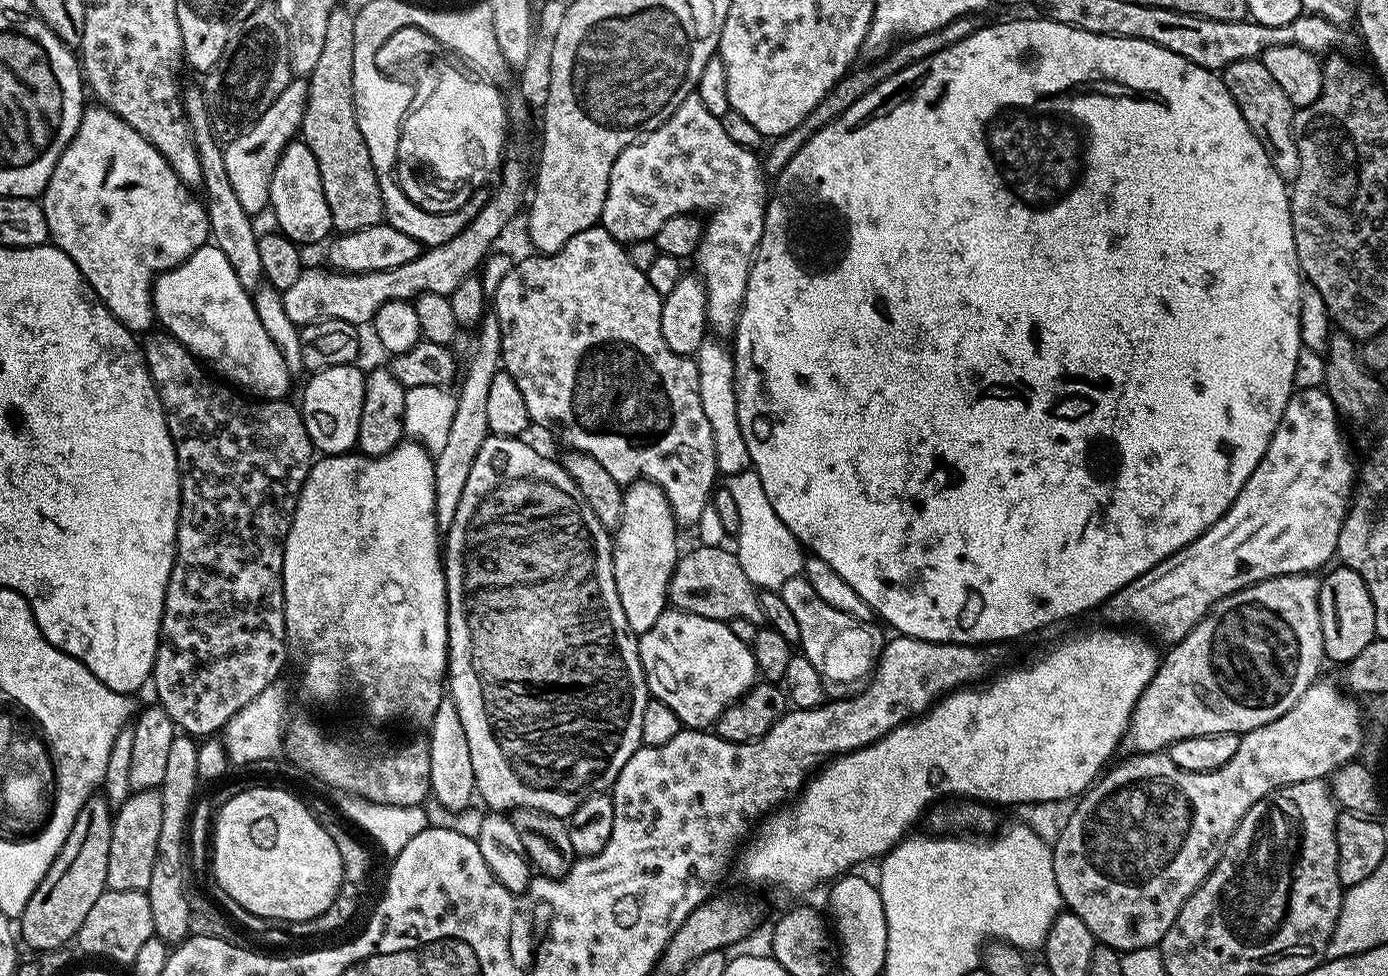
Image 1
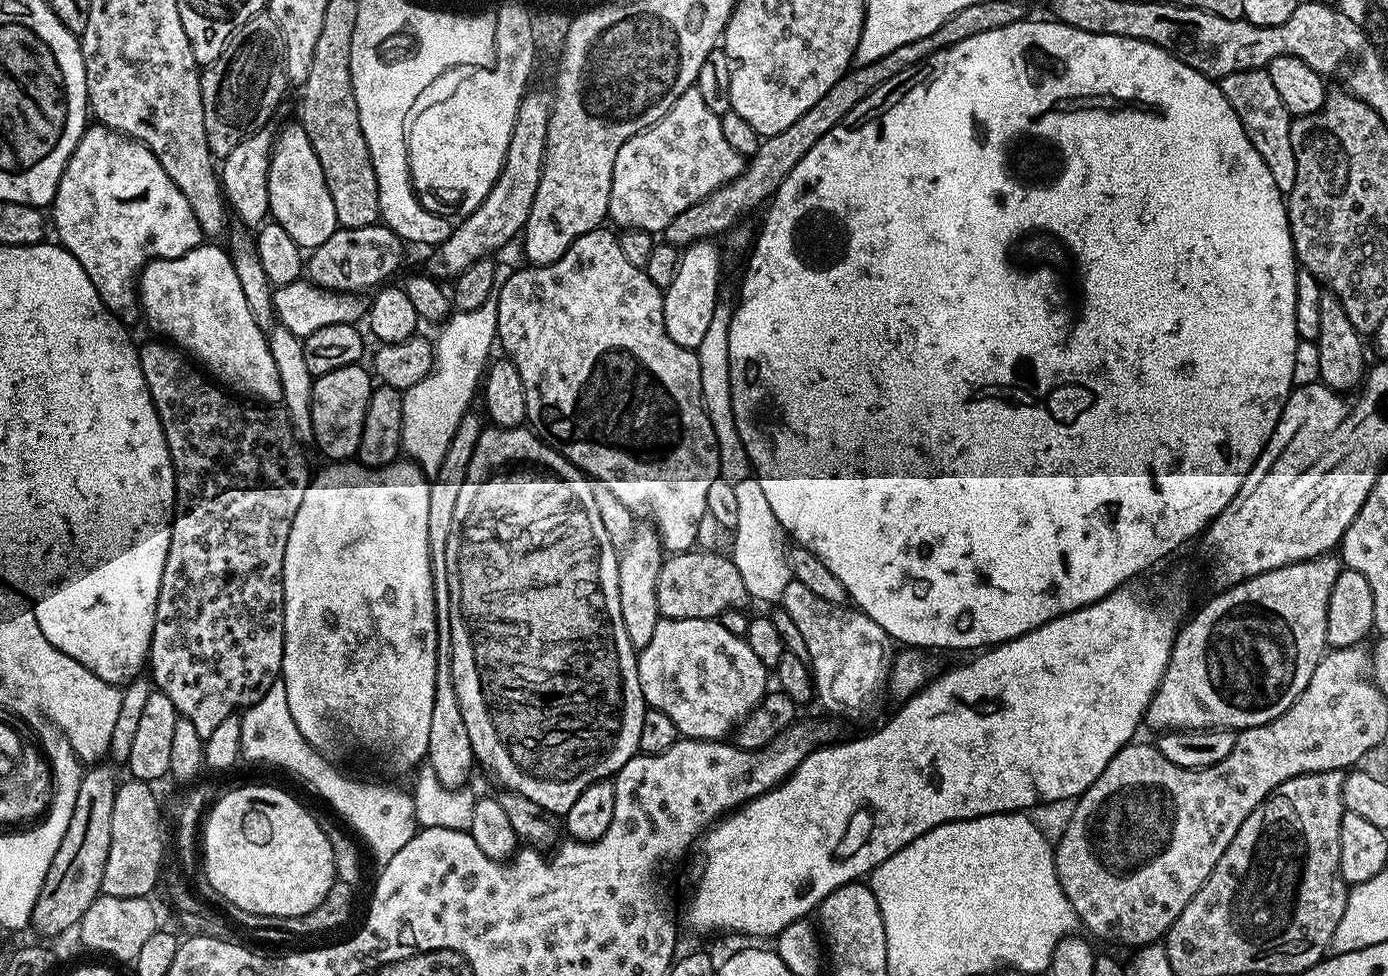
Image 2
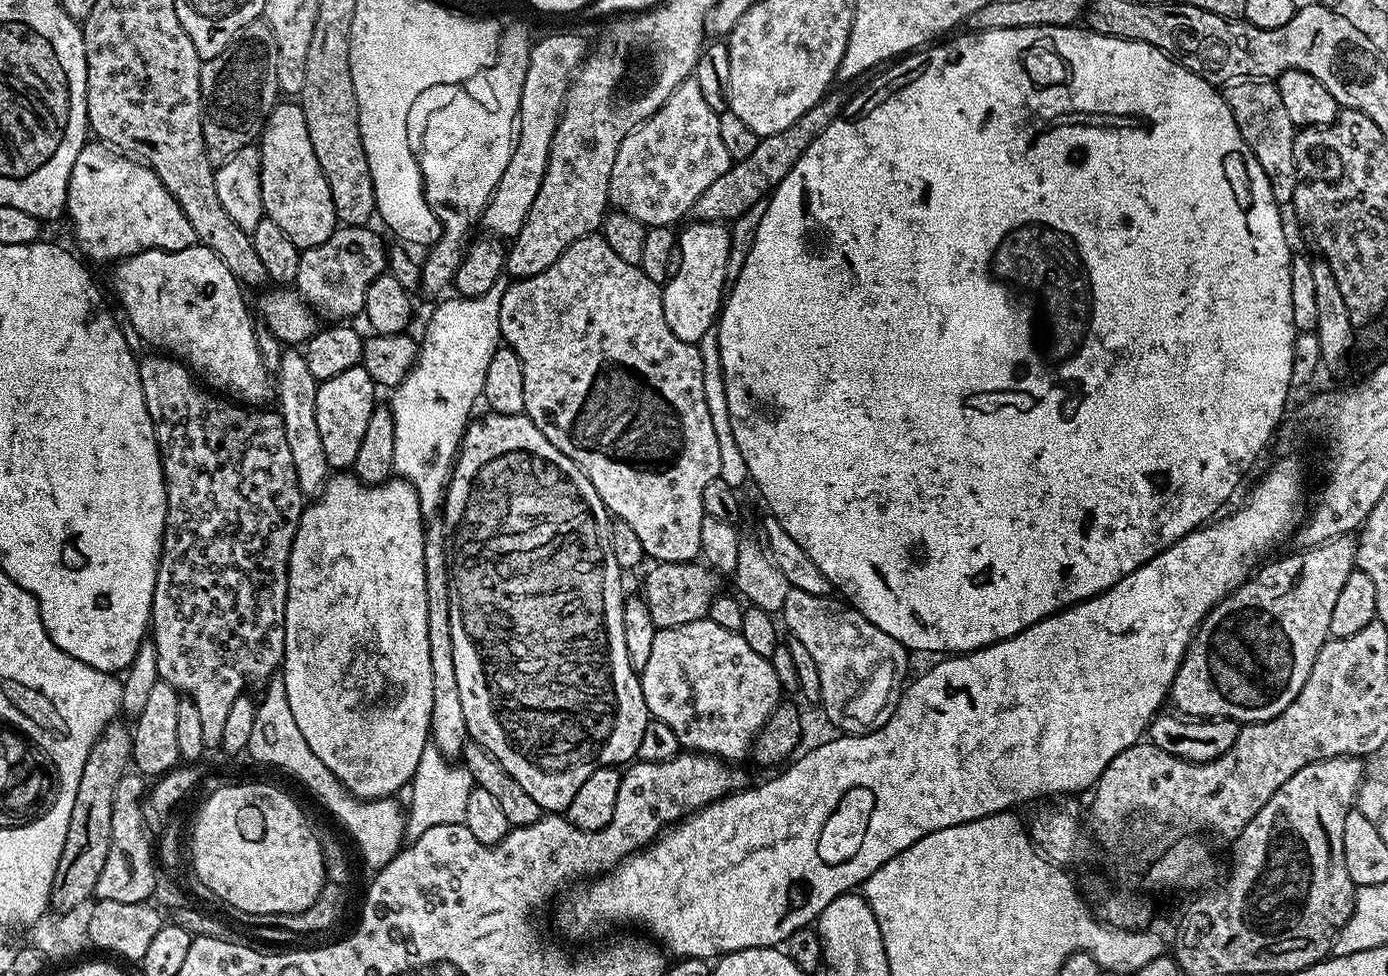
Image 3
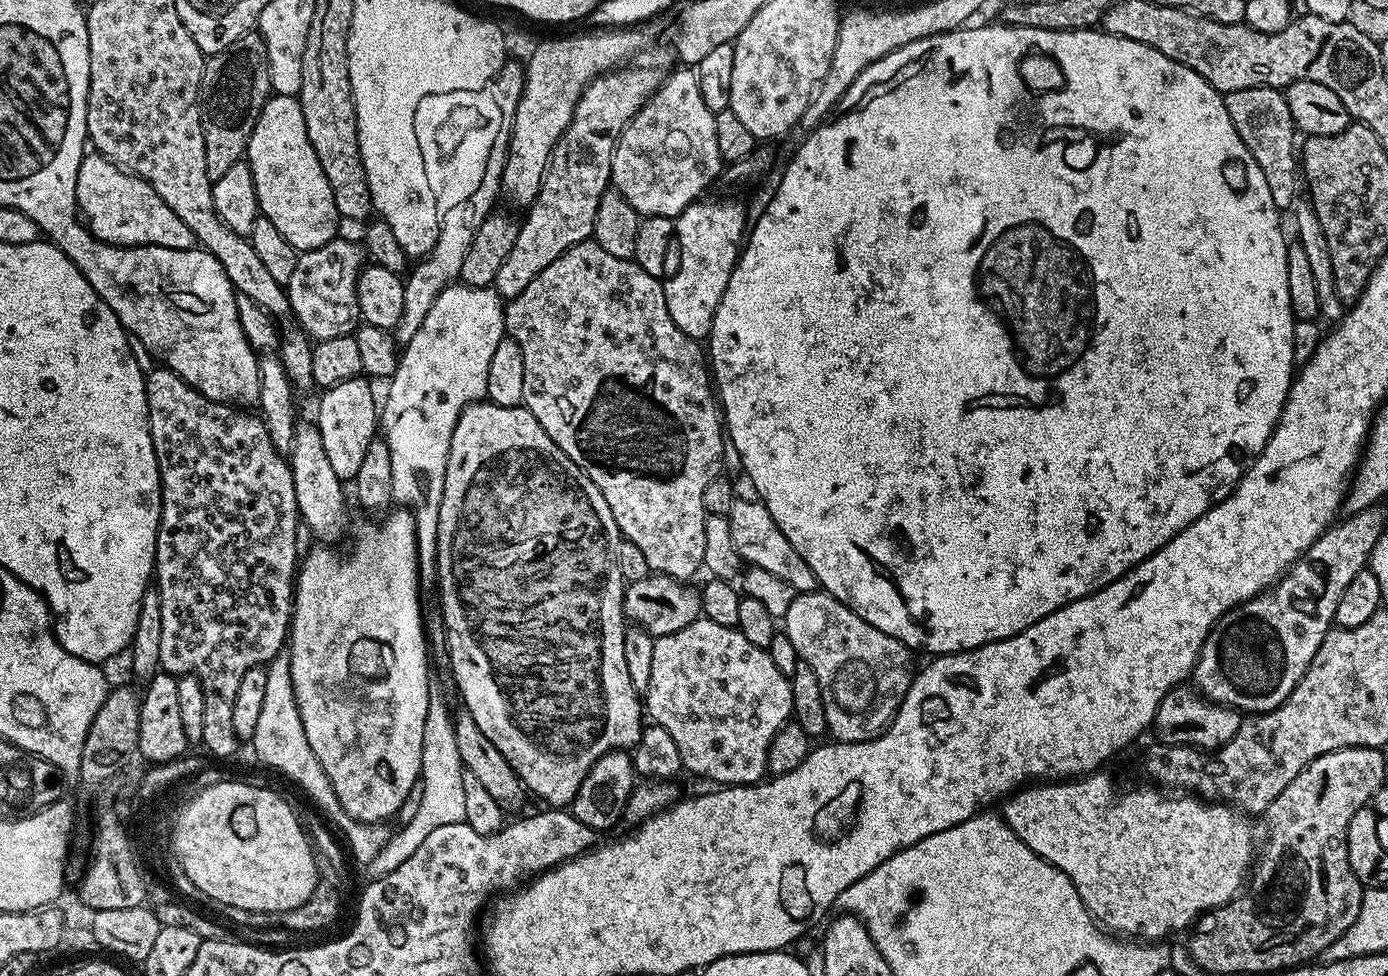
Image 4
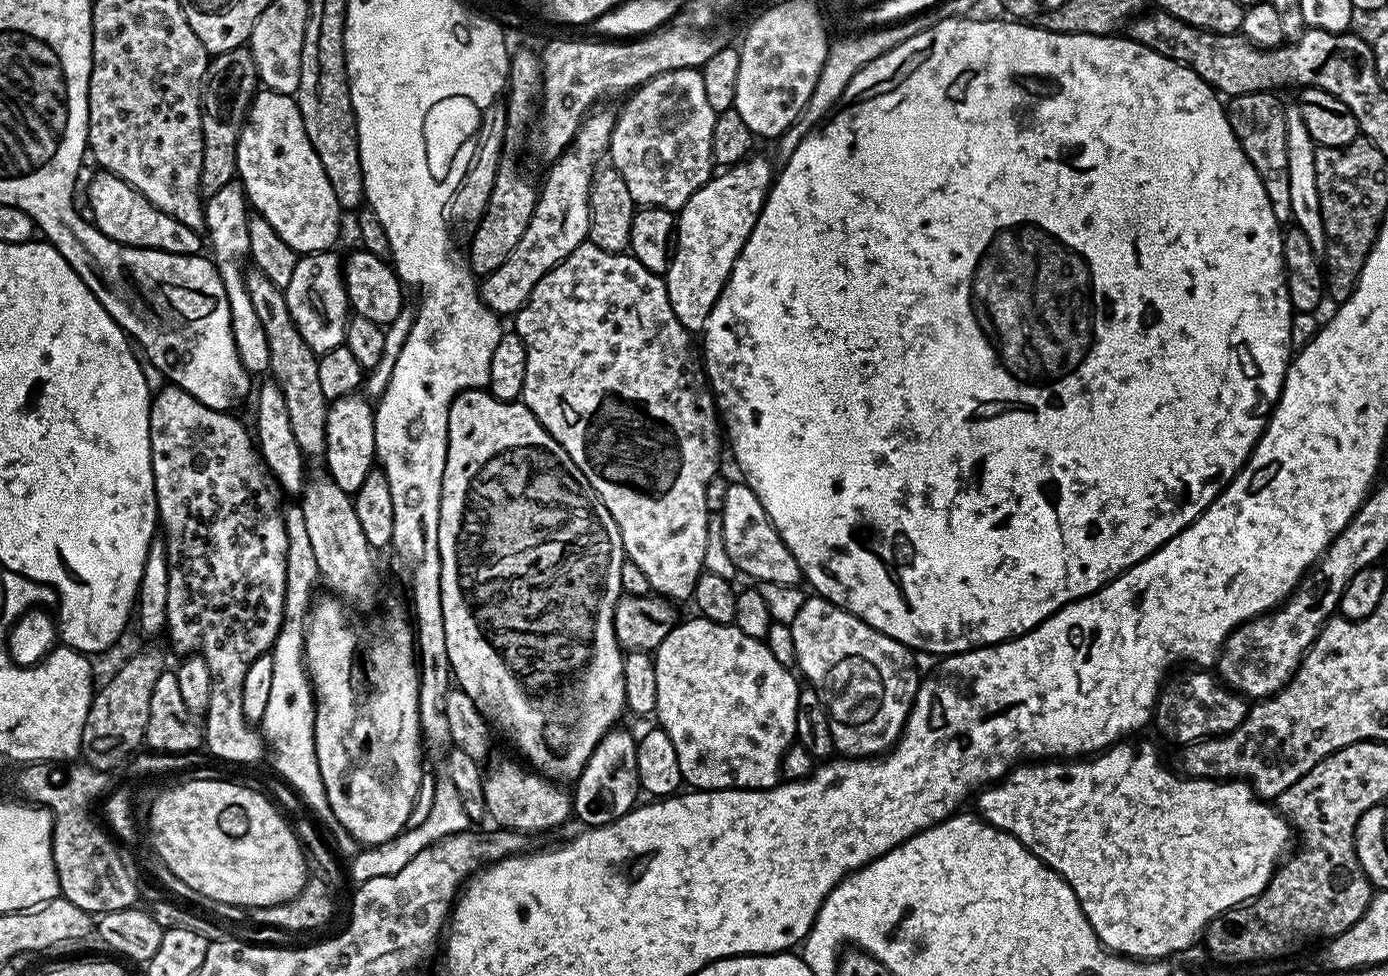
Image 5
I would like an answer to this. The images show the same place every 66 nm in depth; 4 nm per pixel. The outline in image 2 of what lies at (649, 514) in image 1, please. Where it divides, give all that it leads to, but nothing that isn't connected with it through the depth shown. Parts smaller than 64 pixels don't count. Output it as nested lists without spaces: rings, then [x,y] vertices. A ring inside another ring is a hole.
[[[637,527],[636,537],[628,548],[619,553],[620,561],[620,605],[622,606],[622,626],[626,626],[626,638],[630,638],[633,648],[639,650],[650,642],[654,626],[662,619],[658,610],[658,576],[664,565],[666,553],[660,542],[660,534],[655,527]]]

